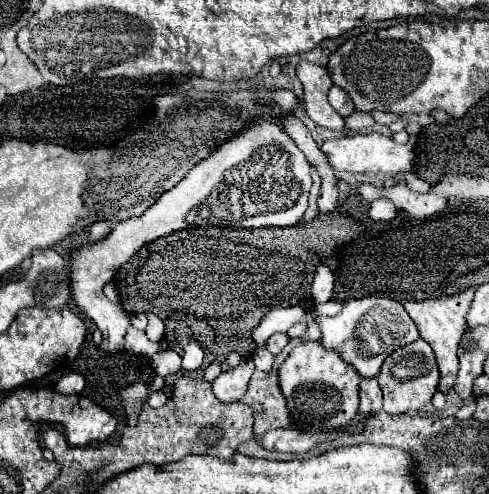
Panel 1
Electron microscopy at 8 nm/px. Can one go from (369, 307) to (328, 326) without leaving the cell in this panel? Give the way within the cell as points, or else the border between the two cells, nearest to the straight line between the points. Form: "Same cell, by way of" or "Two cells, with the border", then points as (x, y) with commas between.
Same cell, by way of (348, 317)

